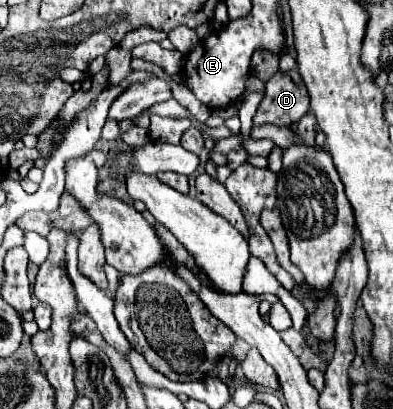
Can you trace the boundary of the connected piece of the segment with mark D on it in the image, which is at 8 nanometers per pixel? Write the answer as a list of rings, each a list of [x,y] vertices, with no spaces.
[[[297,70],[277,72],[265,84],[265,98],[261,100],[253,126],[275,124],[291,126],[309,112],[309,94]]]

